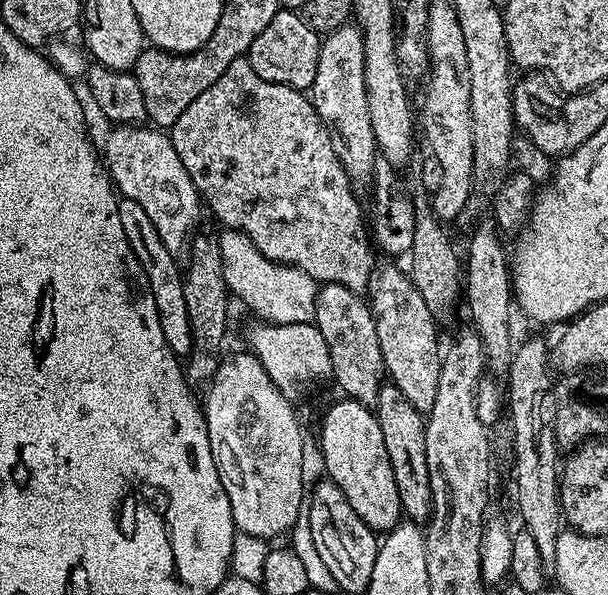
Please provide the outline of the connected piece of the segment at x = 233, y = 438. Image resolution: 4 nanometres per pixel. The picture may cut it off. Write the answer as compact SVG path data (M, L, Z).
M247 350L229 356L220 363L206 389L205 415L209 446L213 450L213 462L221 478L221 486L225 486L225 494L229 496L236 529L244 536L255 536L271 542L274 536L282 532L283 535L290 533L305 504L303 432L299 429L299 420L291 409L292 405L270 380L258 358Z

